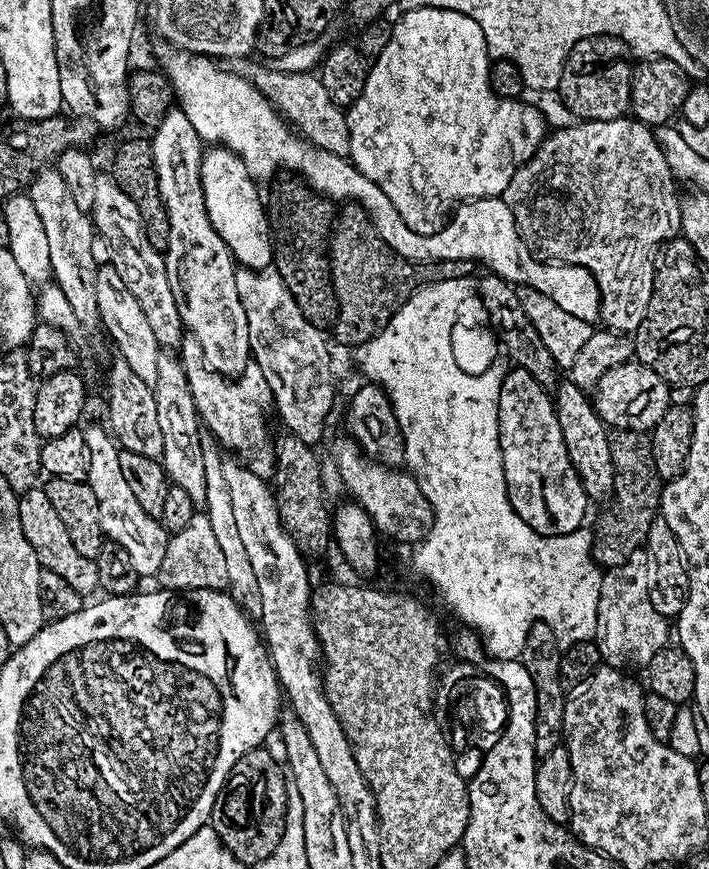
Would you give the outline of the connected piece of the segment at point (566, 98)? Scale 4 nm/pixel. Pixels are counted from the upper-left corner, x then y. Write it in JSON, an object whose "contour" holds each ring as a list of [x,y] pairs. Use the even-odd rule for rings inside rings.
{"contour":[[[588,36],[579,40],[568,55],[568,63],[562,70],[558,93],[564,104],[573,112],[580,122],[589,120],[618,120],[629,111],[632,103],[633,61],[628,61],[630,50],[617,36]]]}

